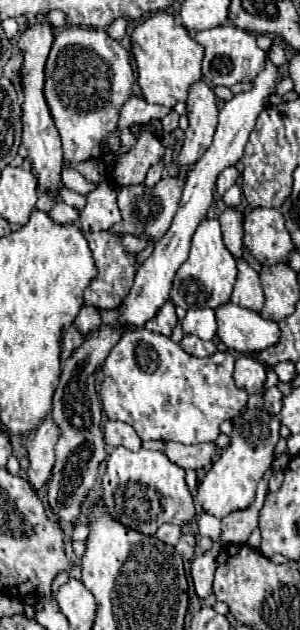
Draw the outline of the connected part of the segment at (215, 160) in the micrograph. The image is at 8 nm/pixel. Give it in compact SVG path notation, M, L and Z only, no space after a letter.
M267 62L265 70L261 74L257 74L257 78L251 82L253 88L247 90L247 92L241 92L241 94L233 96L221 108L221 112L219 112L219 126L217 126L213 144L195 162L195 166L187 174L187 182L183 186L183 196L181 196L181 202L179 202L179 210L175 214L169 230L165 232L165 236L155 244L153 254L139 266L137 276L135 276L135 284L133 284L131 292L127 294L127 298L123 300L121 308L119 308L117 324L129 326L129 328L143 328L145 322L153 320L157 316L157 310L161 310L161 306L165 306L165 302L171 300L169 294L171 294L173 276L175 276L177 268L185 262L185 258L189 256L191 236L193 236L197 224L205 218L207 208L213 202L215 180L217 180L217 176L219 176L221 170L225 170L227 166L233 166L241 158L245 142L249 138L249 132L253 130L259 112L269 104L269 98L275 94L275 88L277 88L279 80L281 80L279 68L273 62Z

